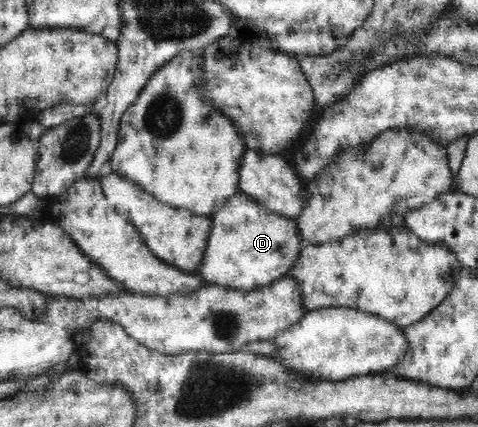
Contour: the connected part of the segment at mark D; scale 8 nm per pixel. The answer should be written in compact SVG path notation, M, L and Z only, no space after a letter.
M242 192L226 200L212 215L212 231L197 269L202 281L241 291L258 291L292 271L304 244L296 219L267 210Z

